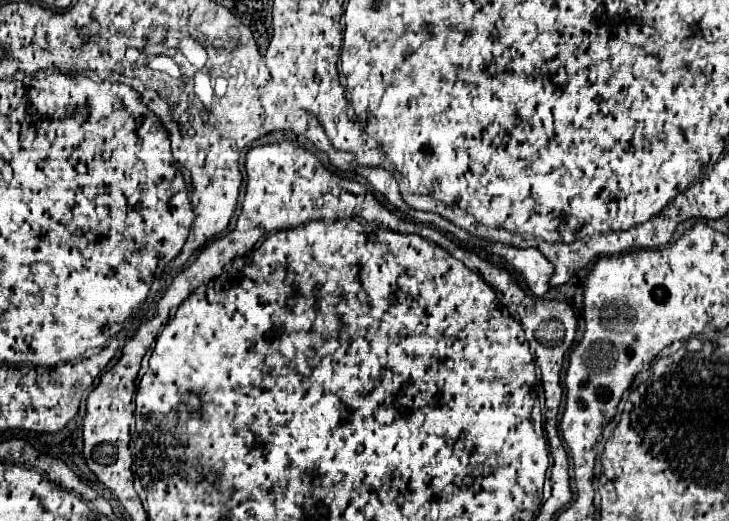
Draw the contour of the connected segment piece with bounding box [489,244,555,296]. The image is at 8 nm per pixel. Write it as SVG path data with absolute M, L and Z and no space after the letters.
M493 244L489 254L501 256L507 260L527 282L535 296L543 296L551 286L549 278L555 272L555 266L537 250L537 248L517 248L509 244Z

